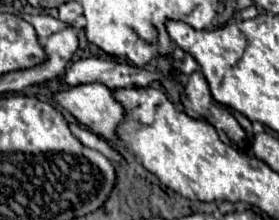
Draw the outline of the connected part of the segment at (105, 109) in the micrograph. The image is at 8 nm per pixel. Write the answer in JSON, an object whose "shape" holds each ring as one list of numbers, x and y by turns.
{"shape":[[82,84,58,92,54,100,66,108,82,126,108,142,120,142,118,126,126,116,126,108,114,98,104,84]]}

